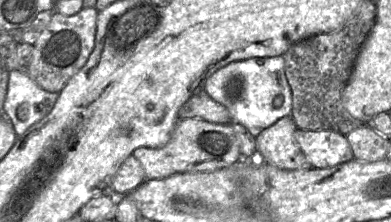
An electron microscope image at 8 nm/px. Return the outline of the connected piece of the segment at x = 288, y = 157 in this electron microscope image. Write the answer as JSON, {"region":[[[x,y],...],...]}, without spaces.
{"region":[[[292,116],[282,117],[270,127],[257,132],[256,156],[260,161],[285,170],[307,170],[312,166],[295,139],[297,126]]]}

